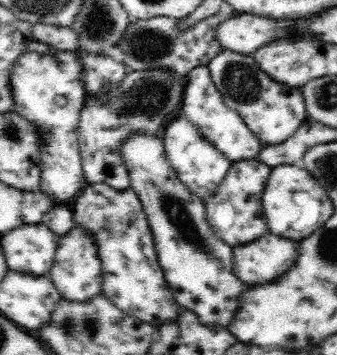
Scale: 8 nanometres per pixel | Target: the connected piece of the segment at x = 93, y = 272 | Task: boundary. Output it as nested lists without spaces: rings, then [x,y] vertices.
[[[73,228],[67,236],[63,236],[57,244],[57,254],[55,254],[55,264],[51,267],[51,280],[61,292],[61,298],[75,300],[75,302],[85,302],[94,296],[102,293],[103,269],[93,237],[89,231]]]

